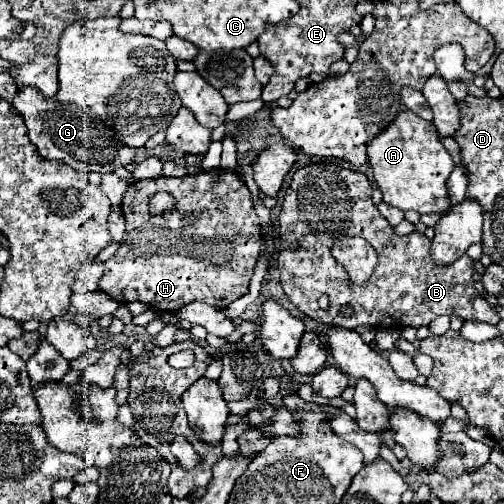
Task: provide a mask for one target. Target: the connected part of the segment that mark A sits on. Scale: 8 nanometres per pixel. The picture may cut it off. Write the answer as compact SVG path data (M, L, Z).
M401 111L379 137L367 145L369 163L375 173L375 181L383 193L383 201L401 211L417 213L447 213L451 199L447 193L447 177L453 171L453 159L441 143L433 123L419 119L413 111Z

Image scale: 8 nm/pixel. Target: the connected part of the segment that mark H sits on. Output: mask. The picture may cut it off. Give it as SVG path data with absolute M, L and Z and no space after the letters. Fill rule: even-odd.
M217 167L183 177L157 177L135 181L129 185L121 209L127 221L127 237L115 257L105 263L105 273L99 281L99 291L107 293L119 303L143 301L157 311L177 311L193 301L203 301L217 309L225 309L229 303L249 293L249 279L259 259L261 231L259 217L253 209L251 193L235 169L231 171ZM155 193L173 195L173 209L169 209L167 213L151 215L149 199Z

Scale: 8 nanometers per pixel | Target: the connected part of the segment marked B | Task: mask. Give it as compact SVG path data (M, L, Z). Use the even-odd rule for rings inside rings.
M313 163L307 167L301 167L295 171L291 189L285 195L285 201L281 205L281 215L279 215L279 235L281 235L281 251L279 251L279 277L281 277L281 287L289 301L307 317L321 321L327 325L343 325L346 329L353 329L357 325L375 325L375 327L427 327L435 317L439 315L459 315L463 319L475 319L475 321L485 321L491 325L497 325L501 317L497 311L483 299L479 297L479 291L475 289L475 265L469 259L469 255L463 255L459 261L453 265L435 265L429 247L431 241L423 235L413 231L407 237L395 235L393 227L389 227L387 219L381 217L377 207L371 201L371 183L363 173L355 173L349 169L339 167L337 163ZM343 235L359 235L369 241L369 245L377 251L379 263L375 267L369 281L363 287L355 287L341 265L333 259L329 245L343 237ZM327 295L329 297L329 311L323 311L319 307L319 297ZM349 305L353 309L351 317L343 317L341 309Z

